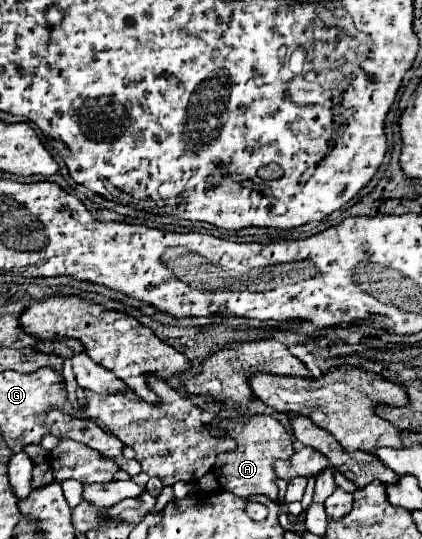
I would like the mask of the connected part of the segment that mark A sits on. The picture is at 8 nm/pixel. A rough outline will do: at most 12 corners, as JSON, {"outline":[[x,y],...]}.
{"outline":[[272,416],[226,418],[238,448],[214,464],[220,486],[240,498],[278,502],[272,466],[294,454]]}

